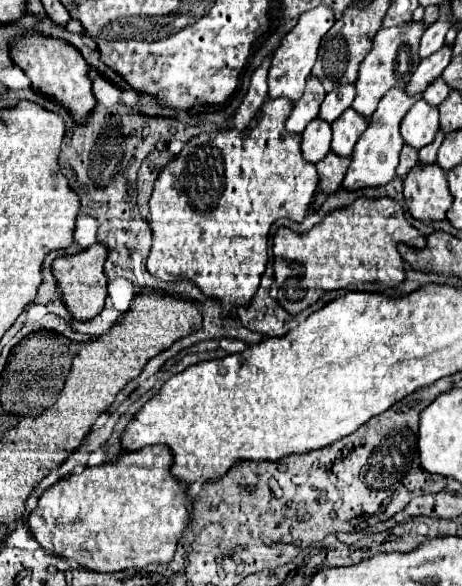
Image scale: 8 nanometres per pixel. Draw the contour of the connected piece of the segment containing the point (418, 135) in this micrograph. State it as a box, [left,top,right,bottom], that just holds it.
[401,100,439,150]

